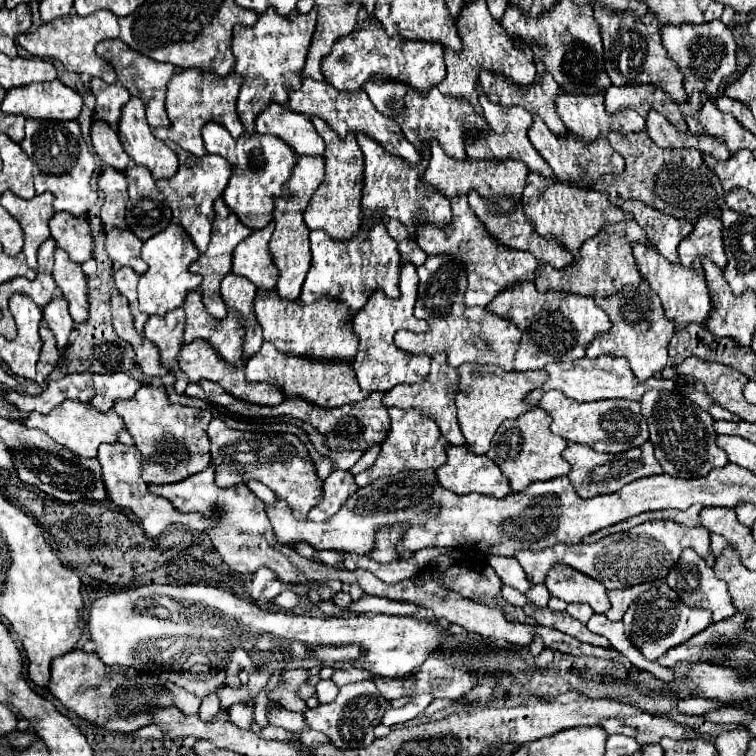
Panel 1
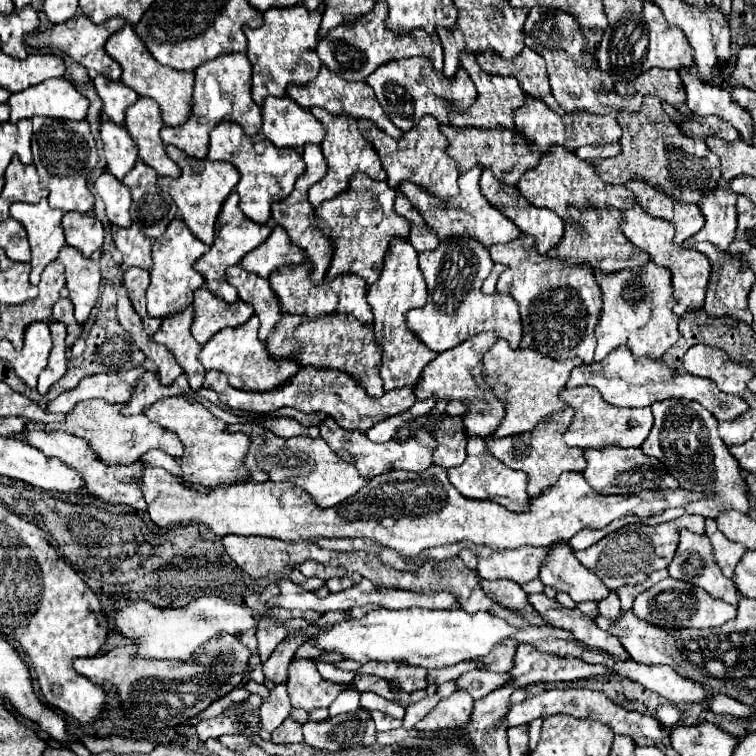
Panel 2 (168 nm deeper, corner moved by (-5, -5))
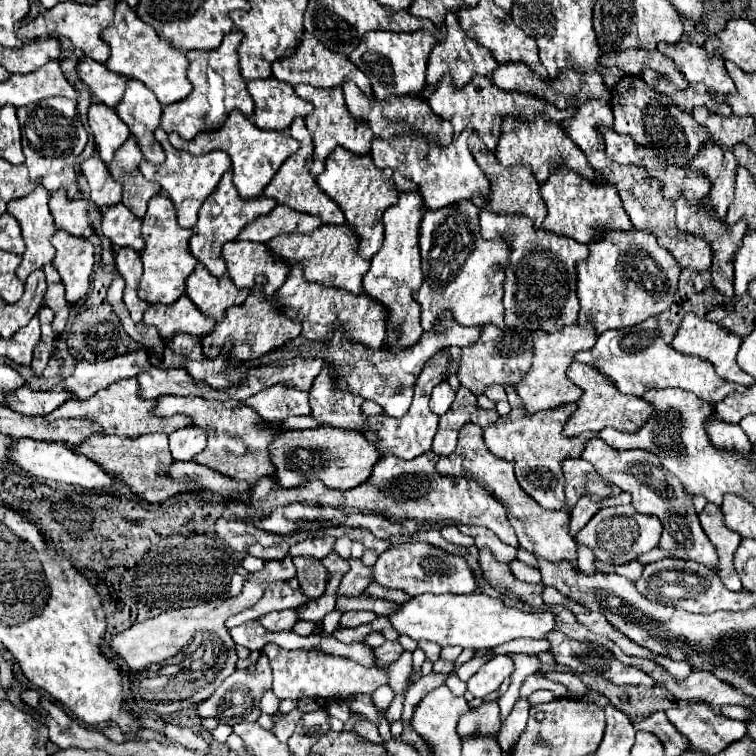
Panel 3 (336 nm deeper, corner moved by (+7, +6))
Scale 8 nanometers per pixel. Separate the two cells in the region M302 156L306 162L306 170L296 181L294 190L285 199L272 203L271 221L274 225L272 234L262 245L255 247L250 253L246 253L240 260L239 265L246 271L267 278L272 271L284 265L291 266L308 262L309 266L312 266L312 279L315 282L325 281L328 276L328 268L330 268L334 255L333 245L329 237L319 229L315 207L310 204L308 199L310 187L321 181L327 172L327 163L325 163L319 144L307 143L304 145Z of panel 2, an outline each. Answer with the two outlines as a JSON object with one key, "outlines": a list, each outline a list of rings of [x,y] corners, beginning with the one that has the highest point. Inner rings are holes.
{"outlines":[[[[307,143],[307,145],[304,145],[302,156],[304,162],[306,162],[306,170],[296,181],[294,190],[288,197],[272,203],[271,221],[273,225],[278,224],[284,227],[292,243],[296,244],[297,247],[303,248],[305,255],[307,255],[306,262],[309,263],[309,266],[312,266],[312,279],[315,282],[321,282],[325,281],[326,276],[328,276],[328,268],[330,268],[334,249],[329,237],[325,236],[325,233],[318,227],[316,210],[310,204],[308,191],[312,185],[322,180],[325,172],[327,172],[327,163],[325,163],[323,151],[319,144]]],[[[275,224],[270,237],[262,245],[246,253],[239,265],[246,271],[267,278],[275,269],[284,265],[298,265],[306,262],[306,258],[303,248],[292,243],[284,227]]]]}

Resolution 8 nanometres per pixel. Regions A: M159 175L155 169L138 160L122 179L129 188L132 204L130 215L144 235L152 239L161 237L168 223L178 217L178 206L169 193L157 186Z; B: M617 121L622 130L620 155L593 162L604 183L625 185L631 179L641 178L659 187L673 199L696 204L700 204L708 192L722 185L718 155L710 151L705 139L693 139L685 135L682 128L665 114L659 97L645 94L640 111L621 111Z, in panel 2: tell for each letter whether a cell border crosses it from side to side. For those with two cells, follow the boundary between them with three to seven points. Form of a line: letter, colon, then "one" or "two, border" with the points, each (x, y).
A: one
B: one

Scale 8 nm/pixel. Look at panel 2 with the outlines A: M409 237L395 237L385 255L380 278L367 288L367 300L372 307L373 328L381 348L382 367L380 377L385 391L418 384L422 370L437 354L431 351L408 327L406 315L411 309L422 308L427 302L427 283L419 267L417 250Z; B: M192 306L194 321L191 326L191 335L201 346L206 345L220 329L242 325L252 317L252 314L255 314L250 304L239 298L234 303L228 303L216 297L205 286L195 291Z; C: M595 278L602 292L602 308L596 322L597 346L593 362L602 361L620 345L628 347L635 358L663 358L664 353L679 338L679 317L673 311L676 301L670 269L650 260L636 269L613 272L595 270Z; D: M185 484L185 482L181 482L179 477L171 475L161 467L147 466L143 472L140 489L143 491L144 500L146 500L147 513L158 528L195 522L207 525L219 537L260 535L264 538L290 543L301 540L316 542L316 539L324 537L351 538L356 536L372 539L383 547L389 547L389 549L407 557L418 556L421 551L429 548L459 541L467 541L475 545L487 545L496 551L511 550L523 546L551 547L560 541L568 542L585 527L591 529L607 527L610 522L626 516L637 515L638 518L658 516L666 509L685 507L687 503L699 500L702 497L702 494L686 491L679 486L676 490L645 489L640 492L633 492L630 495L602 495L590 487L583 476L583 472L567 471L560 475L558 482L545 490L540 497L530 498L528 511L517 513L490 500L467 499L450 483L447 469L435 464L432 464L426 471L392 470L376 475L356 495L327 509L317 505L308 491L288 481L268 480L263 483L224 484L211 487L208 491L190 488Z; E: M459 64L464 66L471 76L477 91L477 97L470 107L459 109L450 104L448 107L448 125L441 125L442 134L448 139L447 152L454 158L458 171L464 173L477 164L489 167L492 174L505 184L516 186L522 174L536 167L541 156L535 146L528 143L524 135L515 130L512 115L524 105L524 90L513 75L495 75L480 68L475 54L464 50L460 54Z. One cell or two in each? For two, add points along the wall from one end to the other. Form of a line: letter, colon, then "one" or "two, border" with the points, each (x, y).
A: one
B: one
C: one
D: one
E: two, border (448, 124), (459, 128), (464, 126), (480, 126), (482, 128), (504, 126), (514, 130)

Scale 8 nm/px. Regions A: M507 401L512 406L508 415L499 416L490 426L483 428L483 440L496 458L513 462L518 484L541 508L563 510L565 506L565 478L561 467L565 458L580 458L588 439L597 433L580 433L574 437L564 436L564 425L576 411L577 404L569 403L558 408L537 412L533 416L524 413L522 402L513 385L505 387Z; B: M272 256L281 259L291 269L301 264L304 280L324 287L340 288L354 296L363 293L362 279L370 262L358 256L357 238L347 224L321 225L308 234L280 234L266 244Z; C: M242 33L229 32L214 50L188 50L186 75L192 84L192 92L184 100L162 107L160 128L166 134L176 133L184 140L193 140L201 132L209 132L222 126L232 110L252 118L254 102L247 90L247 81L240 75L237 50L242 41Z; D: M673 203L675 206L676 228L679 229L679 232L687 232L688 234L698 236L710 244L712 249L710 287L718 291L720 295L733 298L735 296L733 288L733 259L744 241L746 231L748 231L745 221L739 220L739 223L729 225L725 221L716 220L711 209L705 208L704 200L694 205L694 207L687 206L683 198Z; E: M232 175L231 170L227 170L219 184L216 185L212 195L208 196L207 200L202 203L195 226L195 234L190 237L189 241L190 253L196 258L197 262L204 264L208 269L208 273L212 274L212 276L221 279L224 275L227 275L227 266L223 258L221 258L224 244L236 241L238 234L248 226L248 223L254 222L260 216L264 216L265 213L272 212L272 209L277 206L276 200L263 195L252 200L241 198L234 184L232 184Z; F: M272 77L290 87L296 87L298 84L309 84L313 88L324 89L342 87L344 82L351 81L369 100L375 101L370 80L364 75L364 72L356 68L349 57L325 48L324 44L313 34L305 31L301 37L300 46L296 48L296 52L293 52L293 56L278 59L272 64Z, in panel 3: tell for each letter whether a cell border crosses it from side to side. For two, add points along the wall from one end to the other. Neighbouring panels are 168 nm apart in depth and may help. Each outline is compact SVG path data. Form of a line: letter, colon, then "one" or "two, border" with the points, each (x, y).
A: one
B: one
C: one
D: one
E: one
F: one

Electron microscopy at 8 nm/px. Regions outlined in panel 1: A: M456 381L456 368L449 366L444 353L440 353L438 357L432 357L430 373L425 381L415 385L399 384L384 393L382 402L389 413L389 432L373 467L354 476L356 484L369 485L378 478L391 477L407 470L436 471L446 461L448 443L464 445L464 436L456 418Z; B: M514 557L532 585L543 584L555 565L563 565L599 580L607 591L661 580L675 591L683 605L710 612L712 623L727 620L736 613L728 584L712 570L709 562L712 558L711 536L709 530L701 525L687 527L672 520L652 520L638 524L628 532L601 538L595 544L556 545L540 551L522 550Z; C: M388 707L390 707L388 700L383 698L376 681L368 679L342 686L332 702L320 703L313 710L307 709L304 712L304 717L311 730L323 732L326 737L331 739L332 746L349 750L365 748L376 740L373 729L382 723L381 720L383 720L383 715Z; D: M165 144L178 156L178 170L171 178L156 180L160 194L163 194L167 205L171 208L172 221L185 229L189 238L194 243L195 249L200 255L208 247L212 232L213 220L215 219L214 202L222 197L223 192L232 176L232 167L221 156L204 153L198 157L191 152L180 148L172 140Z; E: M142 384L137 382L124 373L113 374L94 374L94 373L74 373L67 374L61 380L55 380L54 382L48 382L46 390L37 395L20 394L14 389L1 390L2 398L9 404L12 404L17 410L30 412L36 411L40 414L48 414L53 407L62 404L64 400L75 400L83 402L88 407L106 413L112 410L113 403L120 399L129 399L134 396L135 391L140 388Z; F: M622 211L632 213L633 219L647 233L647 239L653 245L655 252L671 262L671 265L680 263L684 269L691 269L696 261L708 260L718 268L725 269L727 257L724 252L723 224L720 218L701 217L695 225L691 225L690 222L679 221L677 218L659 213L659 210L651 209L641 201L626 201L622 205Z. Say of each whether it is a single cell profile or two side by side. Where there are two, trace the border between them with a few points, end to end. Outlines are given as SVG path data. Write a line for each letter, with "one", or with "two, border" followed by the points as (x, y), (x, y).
A: two, border (388, 409), (391, 407), (415, 409), (432, 420), (448, 442)
B: two, border (708, 561), (692, 549), (687, 548), (668, 571), (665, 581)
C: one
D: one
E: two, border (92, 373), (91, 388), (93, 393), (87, 402)
F: two, border (694, 225), (677, 246), (678, 262)

